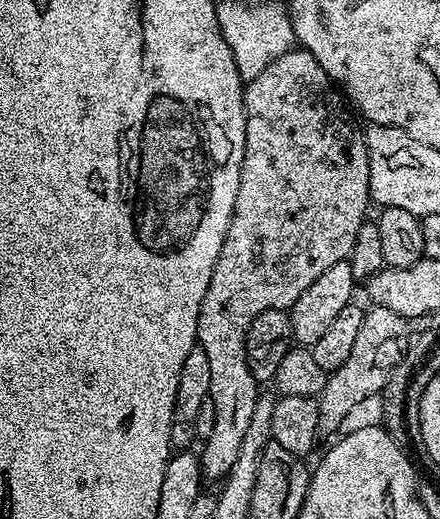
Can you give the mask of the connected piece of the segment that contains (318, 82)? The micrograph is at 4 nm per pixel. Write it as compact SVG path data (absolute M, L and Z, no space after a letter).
M294 47L287 54L275 58L259 74L259 78L248 81L244 85L245 90L245 153L241 163L241 173L239 174L239 194L235 194L235 210L229 223L229 229L223 242L223 250L219 250L219 258L215 262L215 270L211 274L211 286L207 286L207 294L203 294L203 302L199 306L199 322L197 323L197 344L207 354L207 362L211 362L211 386L209 387L209 397L214 402L215 426L212 427L210 437L203 440L202 448L199 448L199 459L201 461L201 475L206 481L224 481L228 476L231 466L235 466L235 458L239 458L239 446L243 446L243 434L247 434L247 425L251 422L251 414L255 414L255 406L259 395L259 381L253 377L251 370L245 361L245 332L251 326L251 322L263 310L268 308L289 309L323 274L323 270L331 270L335 262L348 260L351 250L355 246L355 234L359 232L359 226L366 223L365 211L371 208L371 197L369 194L369 159L367 158L367 146L362 129L353 125L353 120L349 117L350 109L343 99L342 93L338 91L329 75L315 62L315 58L304 48Z

